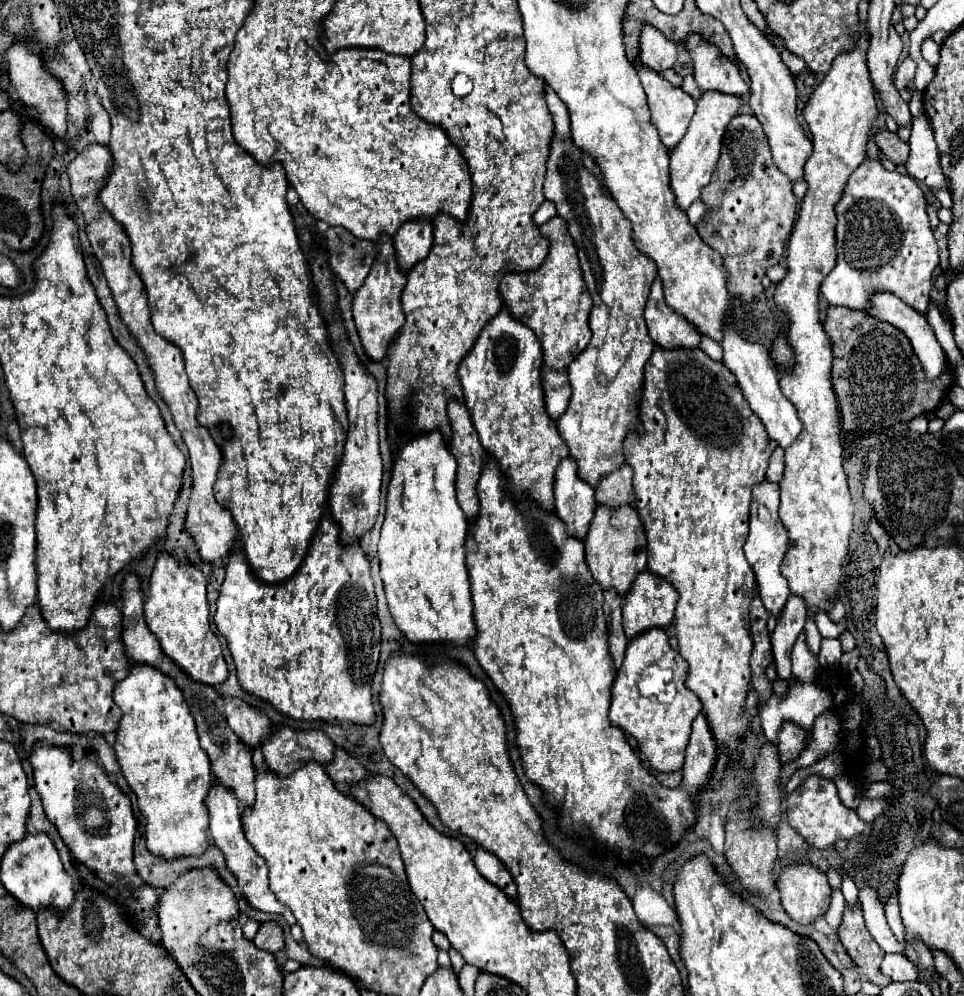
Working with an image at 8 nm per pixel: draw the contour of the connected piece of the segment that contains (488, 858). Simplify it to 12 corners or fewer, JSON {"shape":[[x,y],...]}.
{"shape":[[483,847],[475,851],[479,873],[517,899],[517,885],[507,867]]}

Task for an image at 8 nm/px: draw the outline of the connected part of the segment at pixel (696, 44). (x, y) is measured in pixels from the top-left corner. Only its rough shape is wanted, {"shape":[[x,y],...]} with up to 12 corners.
{"shape":[[687,37],[693,77],[701,91],[749,91],[735,63],[703,41]]}

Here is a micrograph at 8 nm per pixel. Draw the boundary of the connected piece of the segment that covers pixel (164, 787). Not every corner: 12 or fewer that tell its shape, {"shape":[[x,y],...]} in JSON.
{"shape":[[115,683],[113,751],[163,859],[209,847],[207,753],[181,689]]}

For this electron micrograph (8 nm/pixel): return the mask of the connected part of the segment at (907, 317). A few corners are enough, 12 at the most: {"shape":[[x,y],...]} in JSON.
{"shape":[[875,293],[873,317],[901,329],[929,379],[947,373],[931,325],[891,293]]}

